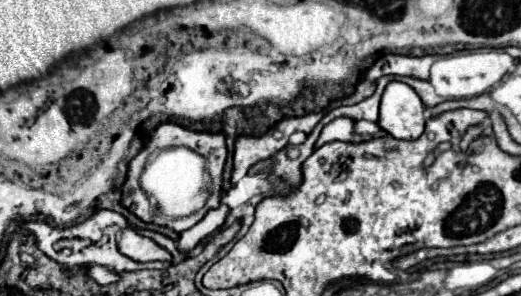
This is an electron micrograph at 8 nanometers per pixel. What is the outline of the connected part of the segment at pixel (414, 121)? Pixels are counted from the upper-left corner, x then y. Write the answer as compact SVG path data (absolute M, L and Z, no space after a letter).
M392 81L382 95L378 125L396 139L418 139L424 133L424 109L422 99L410 85Z

